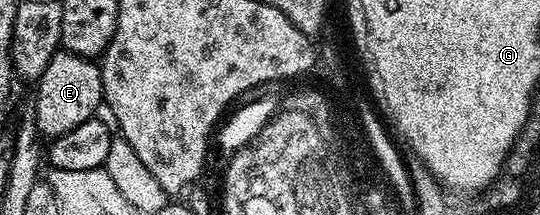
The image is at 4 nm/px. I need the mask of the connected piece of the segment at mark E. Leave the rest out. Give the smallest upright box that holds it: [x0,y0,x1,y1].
[36,50,104,138]

